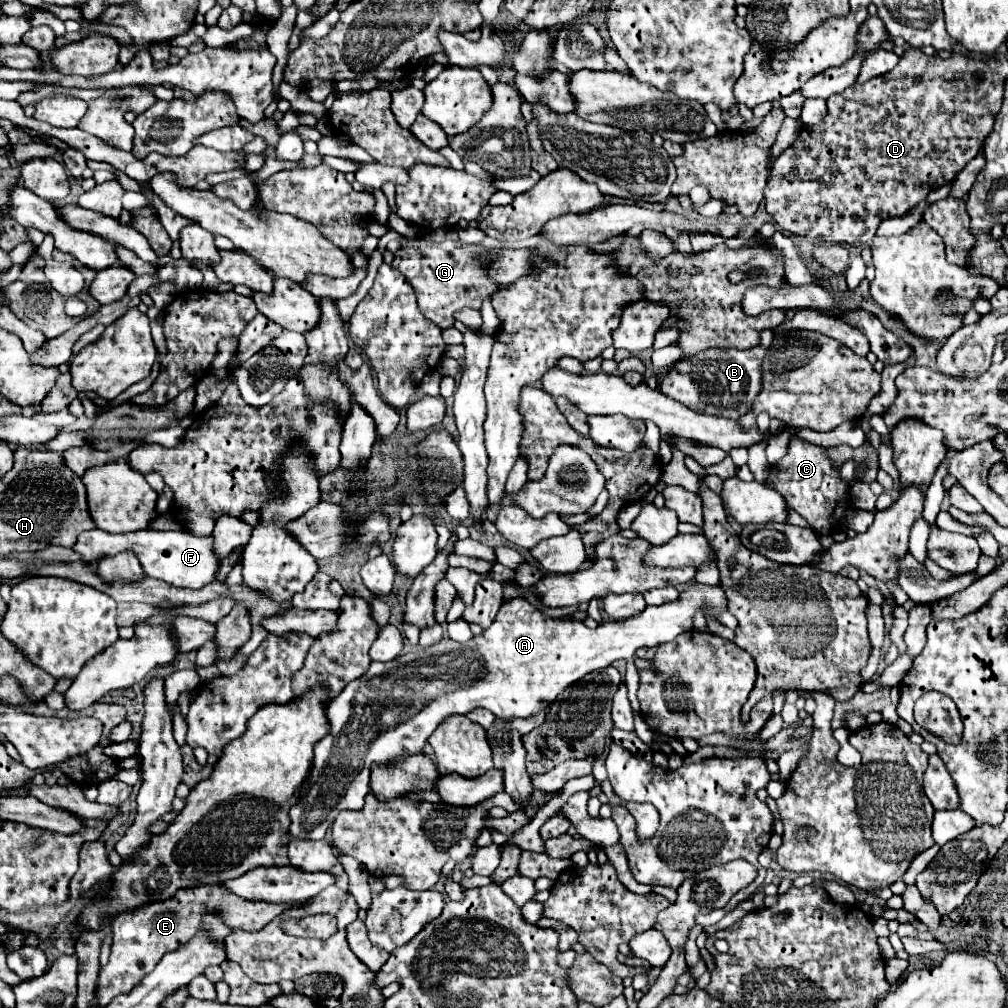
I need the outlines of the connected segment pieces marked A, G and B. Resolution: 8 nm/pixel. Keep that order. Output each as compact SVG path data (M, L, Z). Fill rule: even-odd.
M689 583L679 599L673 603L665 603L659 607L647 607L643 613L625 619L625 621L607 621L601 623L595 629L589 629L583 621L571 621L571 619L551 619L543 613L539 613L529 601L523 597L515 597L501 605L495 621L487 629L489 635L475 635L465 643L465 651L473 651L477 659L481 659L481 671L477 671L477 679L473 683L465 683L465 687L449 687L449 691L437 691L433 687L433 663L441 659L441 655L457 655L461 647L457 647L457 641L453 639L441 639L439 643L425 649L425 657L419 655L419 649L409 649L401 653L397 659L387 663L371 663L367 673L361 675L361 679L349 683L333 703L327 707L327 717L331 723L329 735L321 739L315 747L315 759L311 767L311 775L301 785L301 795L297 805L289 811L291 815L291 837L301 839L323 839L327 827L335 821L335 817L343 809L361 809L363 799L369 793L369 771L375 763L393 763L403 755L419 753L423 745L427 743L429 735L437 729L437 725L453 715L453 713L469 713L477 707L489 709L495 713L495 717L531 717L549 707L557 695L569 687L571 683L583 679L587 673L603 669L611 665L617 659L627 661L624 682L628 688L628 699L635 715L640 715L640 704L637 698L639 686L639 673L634 664L634 655L641 647L657 647L661 643L673 641L679 633L693 629L693 615L697 611L703 611L705 615L717 619L717 615L725 613L729 607L729 599L725 595L725 589L721 585L703 585L703 583Z
M425 239L407 241L399 249L399 253L395 253L391 267L401 271L409 285L415 289L417 303L423 315L437 323L441 329L447 329L455 323L453 313L457 313L463 307L481 309L483 301L499 289L499 283L489 277L489 265L495 255L491 249L485 249L481 245L461 245L457 241L431 245L421 241Z
M765 329L761 335L761 343L753 349L747 349L747 351L709 349L693 357L685 357L681 363L677 363L675 371L673 369L667 371L661 383L661 391L671 399L691 407L693 411L737 419L739 415L749 411L751 403L755 401L761 389L761 359L765 359L771 347L771 341L773 341L773 333Z

